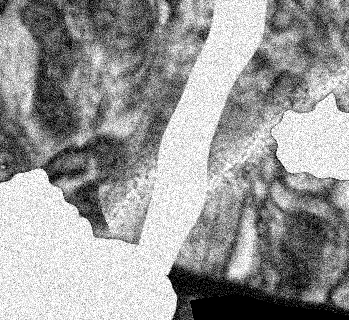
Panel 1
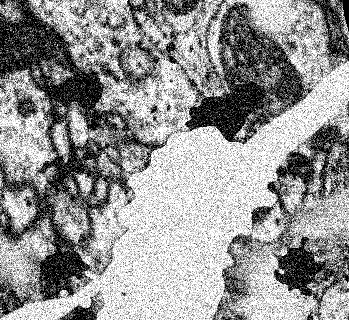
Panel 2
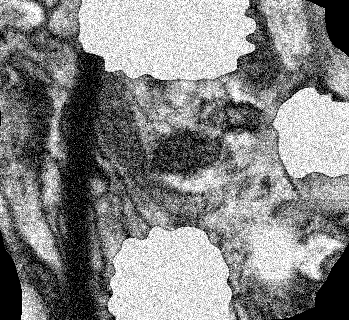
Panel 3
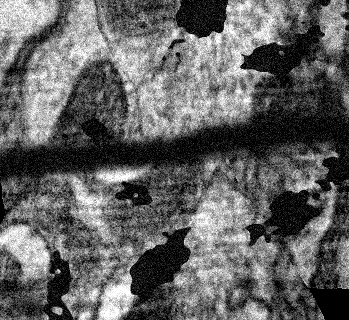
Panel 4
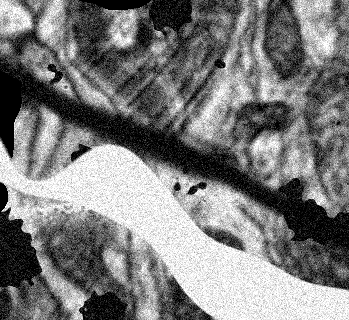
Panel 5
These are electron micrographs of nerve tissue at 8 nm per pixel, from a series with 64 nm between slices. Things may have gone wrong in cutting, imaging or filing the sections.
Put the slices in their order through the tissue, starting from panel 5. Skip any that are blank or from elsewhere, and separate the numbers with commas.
5, 3, 1, 4, 2

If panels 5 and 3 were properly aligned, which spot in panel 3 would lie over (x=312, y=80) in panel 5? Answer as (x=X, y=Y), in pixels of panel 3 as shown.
(x=281, y=85)

